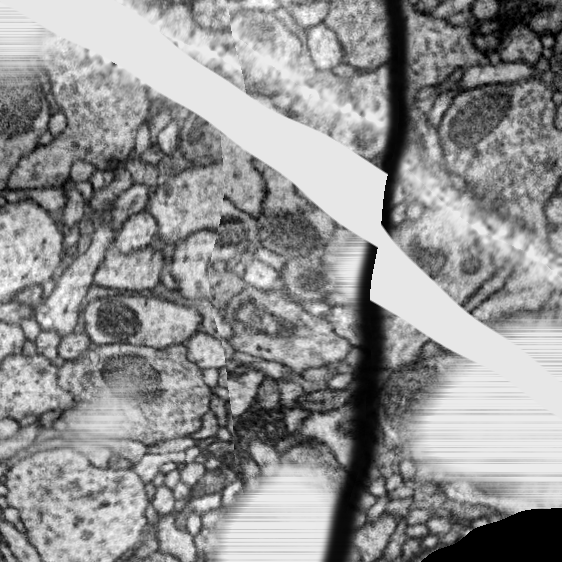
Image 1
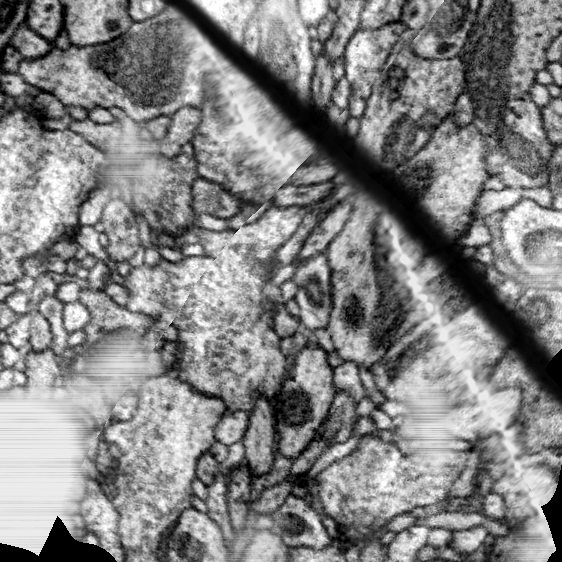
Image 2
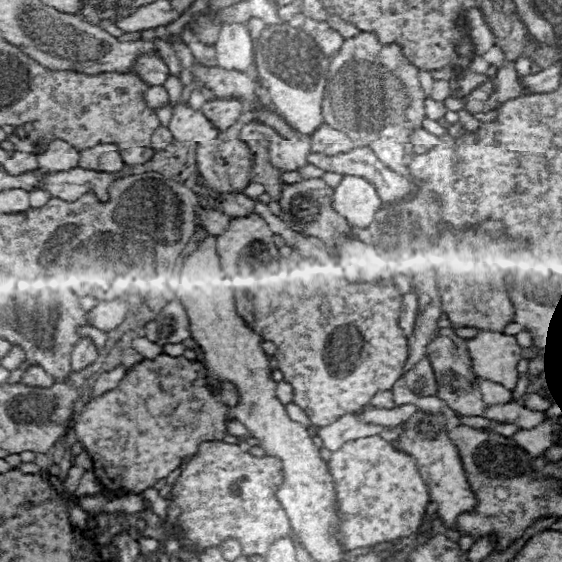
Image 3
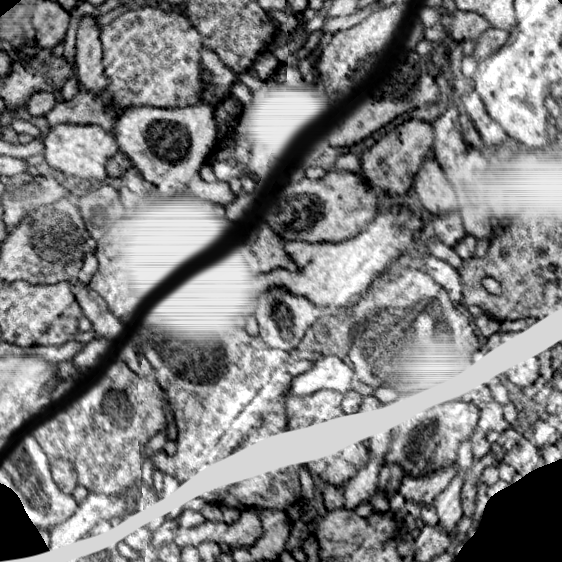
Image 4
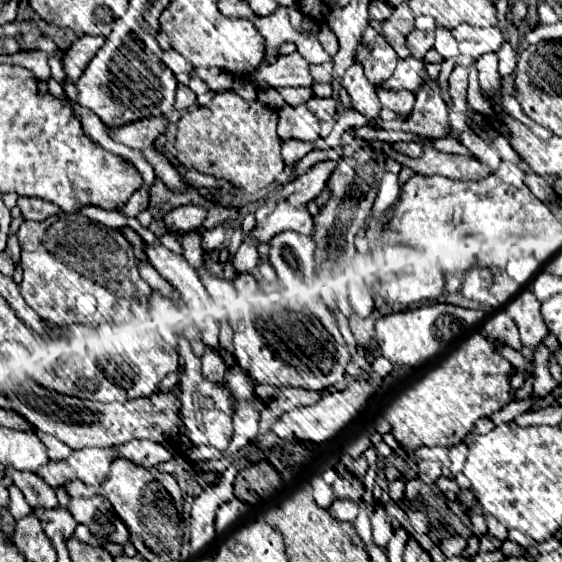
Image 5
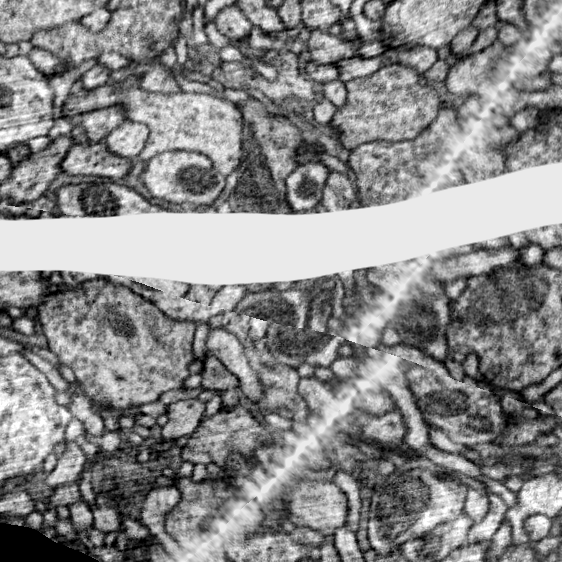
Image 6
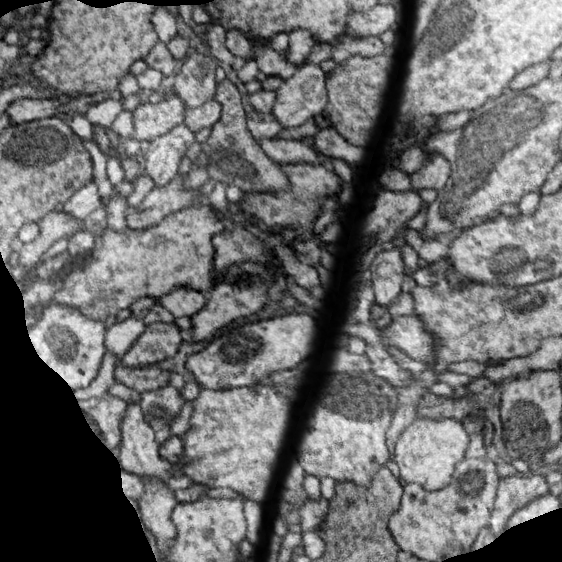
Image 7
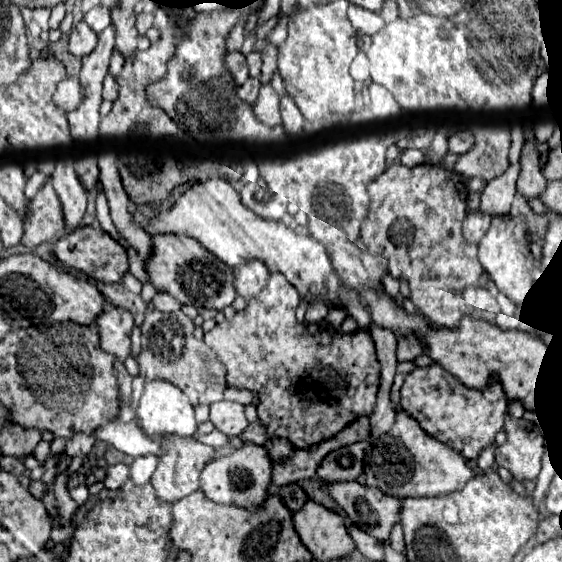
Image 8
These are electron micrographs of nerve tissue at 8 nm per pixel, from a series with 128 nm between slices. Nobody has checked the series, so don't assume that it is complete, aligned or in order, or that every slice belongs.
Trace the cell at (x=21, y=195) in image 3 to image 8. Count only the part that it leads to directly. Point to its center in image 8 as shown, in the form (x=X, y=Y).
(x=109, y=91)

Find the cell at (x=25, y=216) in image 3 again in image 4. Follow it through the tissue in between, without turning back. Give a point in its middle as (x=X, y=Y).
(x=409, y=337)

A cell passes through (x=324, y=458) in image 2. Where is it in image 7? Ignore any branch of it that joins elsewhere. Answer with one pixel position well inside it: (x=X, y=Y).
(x=181, y=425)

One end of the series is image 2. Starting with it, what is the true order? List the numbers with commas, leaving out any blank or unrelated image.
2, 7, 5, 6, 1, 4, 8, 3

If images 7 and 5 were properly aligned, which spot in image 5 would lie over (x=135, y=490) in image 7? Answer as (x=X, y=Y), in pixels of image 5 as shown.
(x=560, y=399)

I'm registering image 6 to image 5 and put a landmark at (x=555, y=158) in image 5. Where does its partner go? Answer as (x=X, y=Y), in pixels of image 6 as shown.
(x=71, y=41)

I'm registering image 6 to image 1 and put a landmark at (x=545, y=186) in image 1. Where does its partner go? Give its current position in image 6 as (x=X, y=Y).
(x=534, y=386)

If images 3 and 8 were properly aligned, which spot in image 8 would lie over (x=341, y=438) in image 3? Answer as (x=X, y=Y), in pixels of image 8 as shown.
(x=396, y=375)

